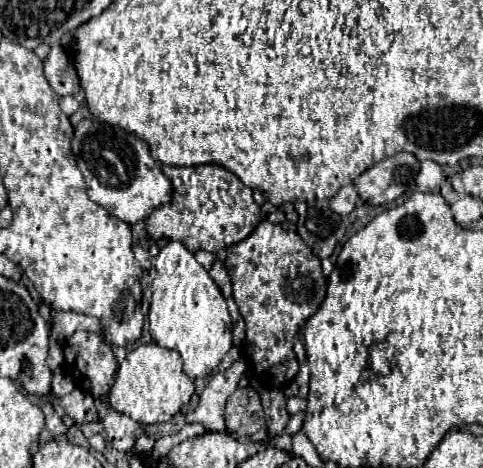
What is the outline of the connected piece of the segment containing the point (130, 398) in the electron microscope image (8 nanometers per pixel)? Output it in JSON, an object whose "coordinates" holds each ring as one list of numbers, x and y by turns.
{"coordinates":[[148,343,130,351,126,359,120,363,108,401,114,411,124,413,136,423,146,425,170,421,170,417,190,401,194,392,192,379,182,371,180,353,158,347,156,343]]}

